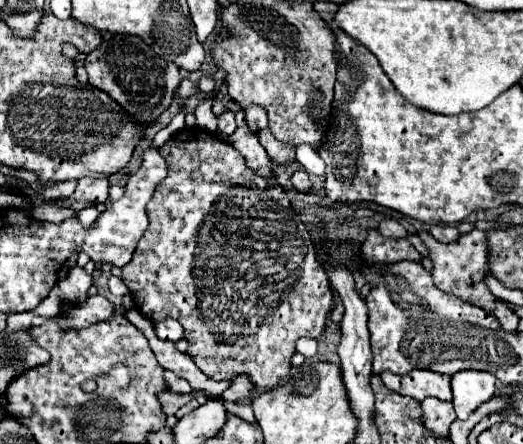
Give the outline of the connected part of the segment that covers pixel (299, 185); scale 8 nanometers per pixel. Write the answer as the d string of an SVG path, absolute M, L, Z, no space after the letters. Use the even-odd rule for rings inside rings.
M295 171L293 177L291 177L291 181L293 181L293 187L297 191L311 191L311 181L309 181L309 177L307 177L305 171Z

